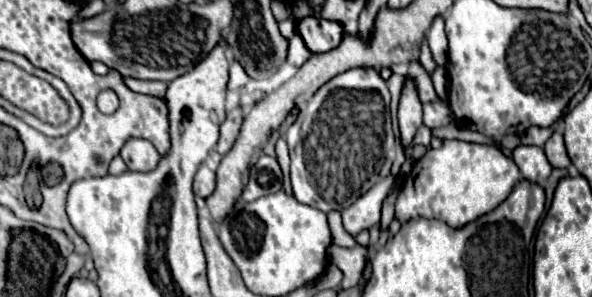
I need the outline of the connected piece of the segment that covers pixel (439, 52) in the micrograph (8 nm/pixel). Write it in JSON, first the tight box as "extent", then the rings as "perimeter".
{"extent":[426,16,448,66],"perimeter":[[[442,16],[434,18],[432,26],[426,32],[426,38],[428,38],[428,44],[430,44],[430,50],[432,50],[432,56],[434,56],[436,64],[438,66],[446,66],[448,40],[446,40],[446,34],[444,34],[444,18]]]}

